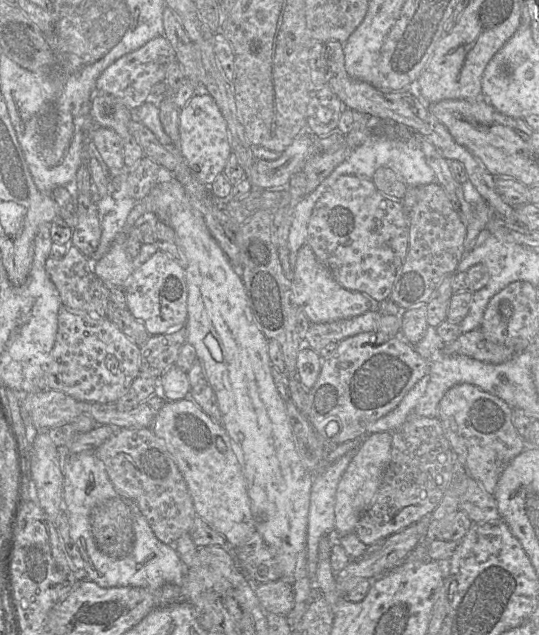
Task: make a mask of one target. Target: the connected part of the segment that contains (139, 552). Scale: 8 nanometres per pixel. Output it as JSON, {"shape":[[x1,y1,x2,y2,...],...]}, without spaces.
{"shape":[[58,448,58,452,63,474,63,509,68,515,70,536,84,560,87,579,105,588,181,585,187,568,177,550,161,542,138,506,116,491,105,464,94,453,68,454,66,448]]}

